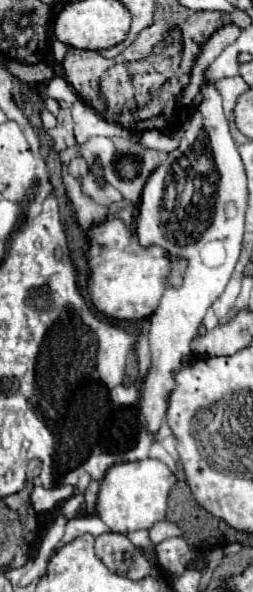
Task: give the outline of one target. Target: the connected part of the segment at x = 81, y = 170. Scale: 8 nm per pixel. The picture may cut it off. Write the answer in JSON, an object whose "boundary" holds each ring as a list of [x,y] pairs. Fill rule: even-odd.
{"boundary":[[[82,155],[74,157],[74,159],[70,161],[70,165],[68,165],[68,171],[70,171],[70,175],[74,175],[74,177],[84,177],[84,175],[88,173],[88,163],[86,163],[86,159],[84,159]]]}

